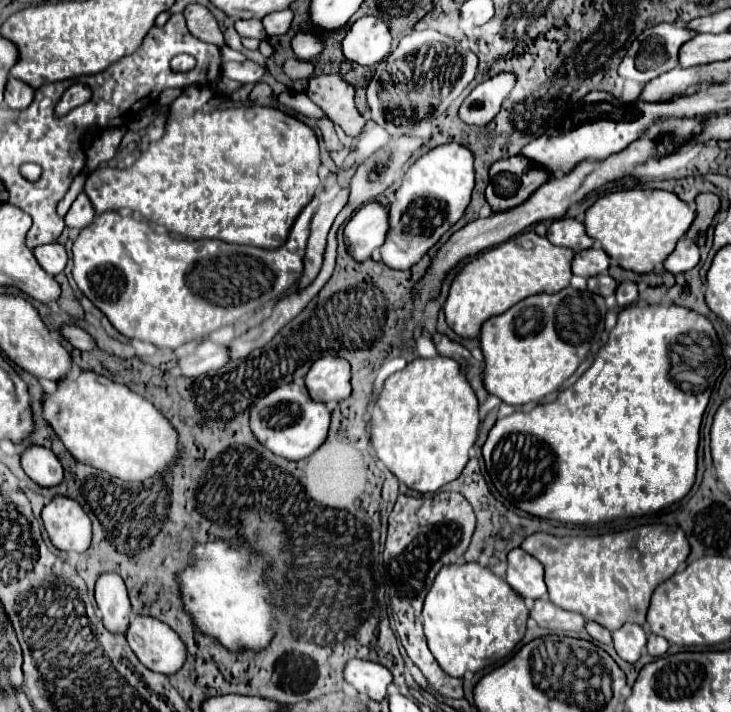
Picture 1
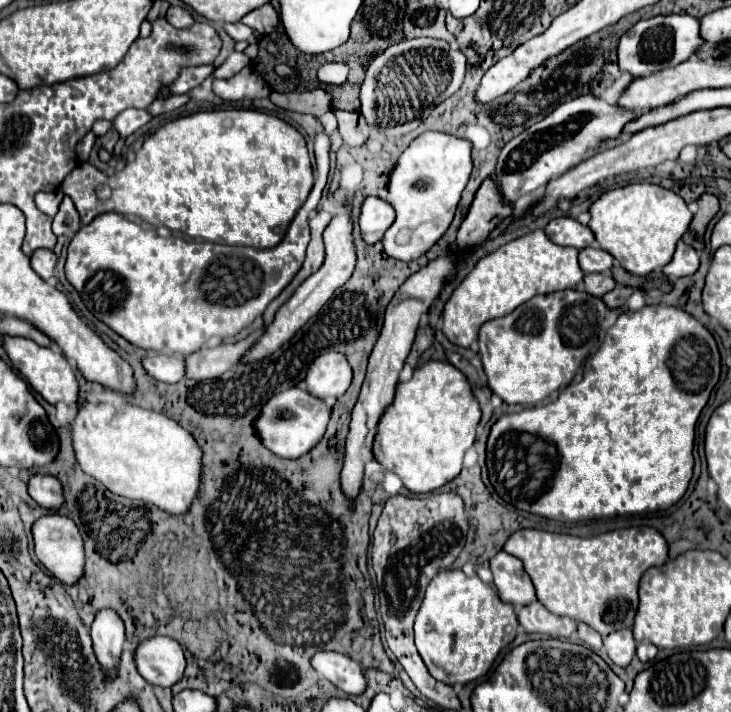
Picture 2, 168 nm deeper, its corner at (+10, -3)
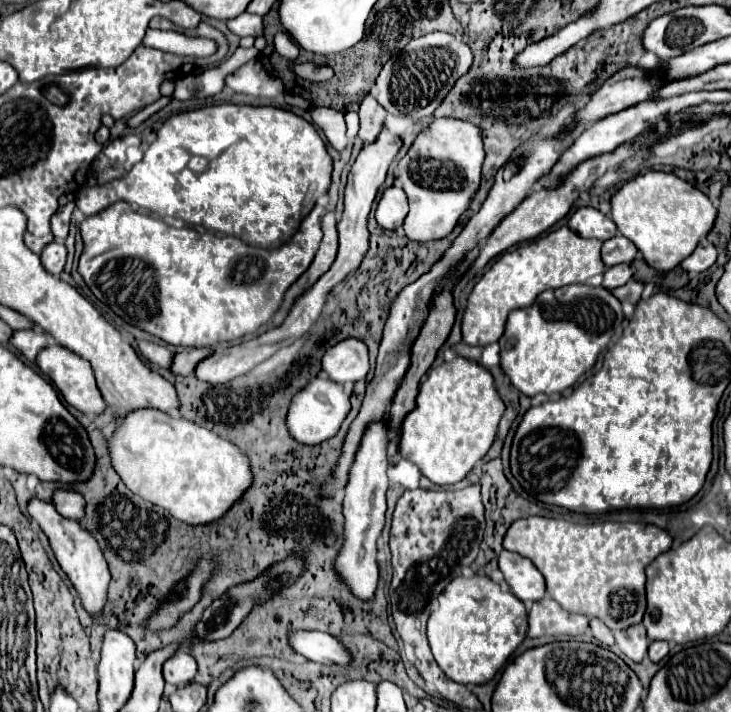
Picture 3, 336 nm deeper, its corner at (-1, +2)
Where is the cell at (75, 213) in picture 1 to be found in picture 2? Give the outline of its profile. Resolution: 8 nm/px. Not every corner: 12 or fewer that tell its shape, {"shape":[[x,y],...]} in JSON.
{"shape":[[64,196],[54,216],[56,236],[72,236],[80,228],[72,200]]}

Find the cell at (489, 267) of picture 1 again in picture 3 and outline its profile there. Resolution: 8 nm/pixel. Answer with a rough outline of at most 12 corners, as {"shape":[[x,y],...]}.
{"shape":[[567,225],[479,279],[463,341],[497,343],[513,309],[603,273],[601,241]]}

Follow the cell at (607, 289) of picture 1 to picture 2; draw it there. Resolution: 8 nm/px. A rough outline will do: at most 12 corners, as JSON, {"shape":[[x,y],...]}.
{"shape":[[608,272],[586,274],[586,292],[604,296],[616,286]]}

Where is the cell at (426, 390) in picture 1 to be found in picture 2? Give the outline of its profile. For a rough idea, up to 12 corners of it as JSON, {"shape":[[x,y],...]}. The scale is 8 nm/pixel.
{"shape":[[448,362],[396,386],[372,454],[410,492],[460,474],[480,406]]}

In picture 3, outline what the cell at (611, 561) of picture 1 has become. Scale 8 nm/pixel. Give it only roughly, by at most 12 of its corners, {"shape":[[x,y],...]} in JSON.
{"shape":[[513,521],[563,609],[611,631],[641,623],[645,567],[669,547],[647,523]]}

